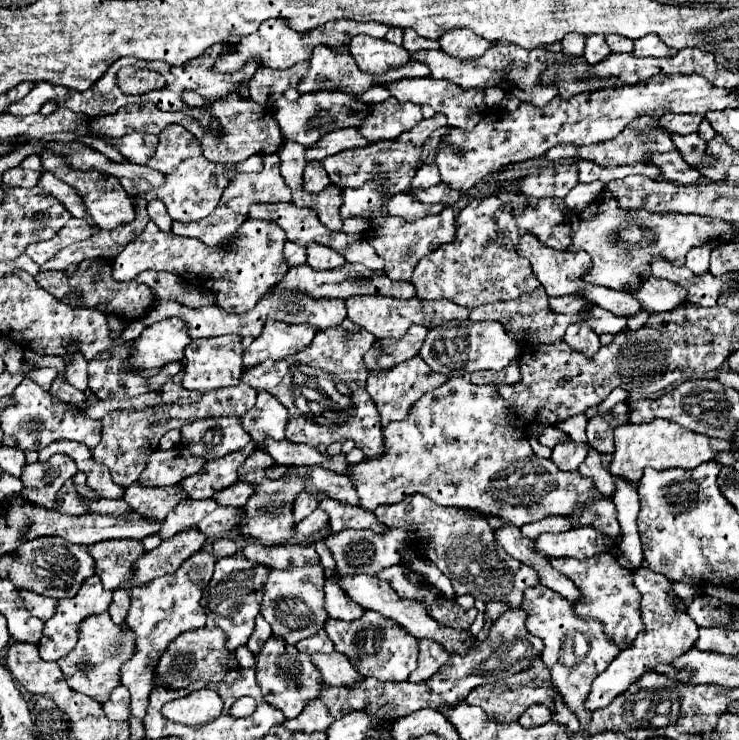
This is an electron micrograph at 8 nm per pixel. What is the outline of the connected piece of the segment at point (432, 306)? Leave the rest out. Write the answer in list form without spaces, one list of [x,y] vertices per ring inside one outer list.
[[[353,296],[347,300],[347,316],[357,326],[363,326],[365,330],[369,330],[375,338],[387,338],[387,336],[401,338],[411,324],[433,328],[433,326],[441,326],[455,318],[467,320],[469,310],[465,310],[465,306],[457,306],[446,299],[428,301],[419,300],[419,298],[397,300],[389,296]]]

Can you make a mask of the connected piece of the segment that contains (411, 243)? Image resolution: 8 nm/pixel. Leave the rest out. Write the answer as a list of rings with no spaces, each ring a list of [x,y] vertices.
[[[445,206],[439,214],[427,216],[413,224],[407,224],[397,216],[373,218],[365,236],[369,238],[369,244],[377,250],[377,254],[385,260],[385,274],[391,280],[411,280],[413,268],[423,256],[427,256],[429,252],[437,250],[441,244],[451,242],[455,238],[455,212],[451,206]]]

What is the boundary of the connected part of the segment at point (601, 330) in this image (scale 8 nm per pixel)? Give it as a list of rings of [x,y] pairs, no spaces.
[[[593,306],[589,310],[589,322],[585,322],[585,326],[589,326],[595,334],[605,334],[605,332],[617,334],[617,332],[625,330],[627,318],[619,318],[615,314],[609,314],[609,310]]]

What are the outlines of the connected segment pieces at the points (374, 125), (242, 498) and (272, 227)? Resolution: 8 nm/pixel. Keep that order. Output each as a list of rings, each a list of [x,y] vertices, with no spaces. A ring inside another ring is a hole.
[[[389,98],[381,104],[371,106],[369,116],[363,118],[357,132],[365,134],[369,142],[395,140],[401,132],[411,130],[421,120],[423,120],[423,114],[417,104],[397,102],[397,98]]]
[[[239,480],[233,486],[217,492],[215,494],[215,500],[221,506],[245,506],[251,496],[253,496],[253,486],[249,486],[249,482]]]
[[[247,218],[237,230],[237,238],[229,246],[205,246],[196,238],[175,236],[171,232],[161,232],[153,222],[131,240],[125,250],[113,260],[113,278],[119,282],[133,280],[143,270],[165,270],[181,274],[189,284],[203,286],[217,296],[217,306],[227,312],[245,312],[255,306],[255,302],[267,290],[277,284],[289,270],[283,258],[285,232],[275,222]]]

